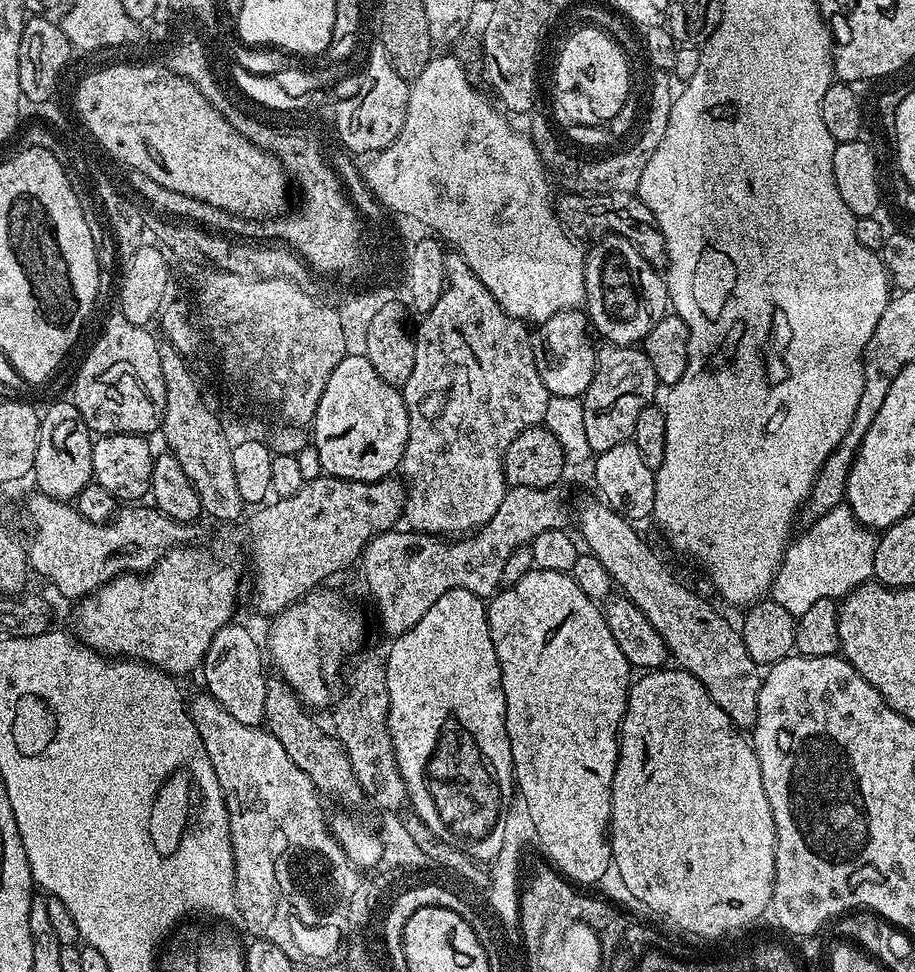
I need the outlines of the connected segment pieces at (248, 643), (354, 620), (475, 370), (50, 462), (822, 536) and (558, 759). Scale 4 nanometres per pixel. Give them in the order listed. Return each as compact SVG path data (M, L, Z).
M239 622L222 626L218 634L210 642L210 650L206 650L202 673L206 683L206 691L218 701L222 710L246 726L261 727L266 714L266 690L268 689L269 673L264 673L266 656L262 644L256 641L256 636L248 628L243 628Z
M324 591L309 592L303 600L271 617L268 644L266 640L271 667L273 664L280 671L279 679L288 683L300 701L312 710L335 705L342 692L340 667L364 640L364 620L359 610L351 608L338 593Z
M452 250L447 253L444 257L446 262L446 283L444 286L444 293L442 298L438 298L437 304L434 306L434 310L423 313L421 322L417 328L414 328L414 339L416 341L416 349L414 350L414 370L410 374L410 382L406 382L403 386L404 401L406 402L406 414L408 415L408 441L404 447L404 456L400 459L399 471L404 472L403 479L406 481L406 495L404 497L404 515L403 519L408 520L407 527L414 532L424 532L427 536L439 536L441 538L460 538L465 534L471 534L476 529L481 528L486 522L490 522L490 518L494 518L494 514L498 510L498 506L502 506L502 498L506 491L506 485L504 482L504 455L506 450L510 446L510 442L514 442L514 438L518 438L518 434L522 434L522 430L527 428L537 427L543 421L544 415L546 414L546 402L548 401L549 394L546 390L545 384L542 382L542 377L538 374L538 366L534 366L534 350L532 349L532 337L530 335L530 328L527 323L523 320L516 320L512 316L508 316L503 310L500 309L498 304L494 302L494 298L486 286L482 286L482 282L478 282L476 275L470 270L470 266L466 266L466 262L460 257L459 252Z
M64 398L48 409L43 409L40 418L40 437L38 454L34 454L32 476L38 487L39 495L48 496L51 500L65 502L75 501L76 495L92 479L92 445L93 433L84 425L82 414L72 405L71 399Z
M841 502L834 506L834 510L815 517L811 522L813 524L809 526L808 532L802 533L800 537L797 535L785 549L784 560L780 563L780 569L777 570L770 589L771 603L782 606L782 610L794 618L806 614L806 610L810 610L814 602L819 602L822 598L843 598L858 585L867 583L873 577L877 535L857 522L847 503Z
M533 567L532 571L516 584L509 584L503 590L497 591L486 604L488 610L488 625L490 638L494 642L494 654L498 654L500 673L502 674L502 690L506 698L506 734L510 738L510 754L512 755L512 775L518 795L526 800L529 814L534 820L539 847L544 847L547 859L561 876L577 886L596 884L613 867L612 846L606 839L612 823L612 783L614 770L620 757L620 724L624 720L624 711L628 701L630 681L634 669L626 662L626 654L614 642L614 634L610 634L610 626L606 626L604 609L597 601L591 600L566 572L542 570Z

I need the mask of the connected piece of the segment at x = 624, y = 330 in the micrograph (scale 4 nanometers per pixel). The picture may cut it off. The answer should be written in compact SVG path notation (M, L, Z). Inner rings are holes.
M609 239L596 251L584 256L583 307L597 337L604 336L600 338L609 344L636 346L646 339L652 327L669 311L668 286L658 268L647 261L643 254L633 252L624 240Z

